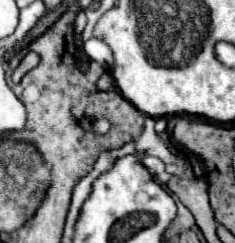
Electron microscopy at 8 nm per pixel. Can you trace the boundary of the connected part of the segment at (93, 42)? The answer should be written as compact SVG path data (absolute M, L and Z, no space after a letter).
M89 39L89 41L83 45L83 49L85 49L85 53L87 53L93 61L101 63L105 69L109 67L109 63L111 63L111 49L107 49L107 45L105 45L103 41L99 41L99 39Z

